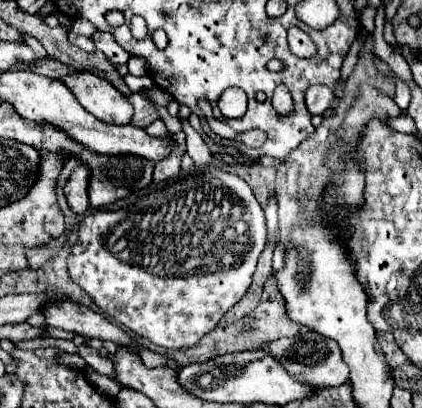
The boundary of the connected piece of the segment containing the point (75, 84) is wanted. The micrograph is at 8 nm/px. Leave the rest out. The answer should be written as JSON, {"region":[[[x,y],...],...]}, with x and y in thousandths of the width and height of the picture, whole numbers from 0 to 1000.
{"region":[[[192,176],[178,186],[145,191],[164,221],[173,221],[182,250],[225,289],[249,304],[306,304],[315,289],[315,260],[306,245],[263,211],[249,191],[216,176]]]}

